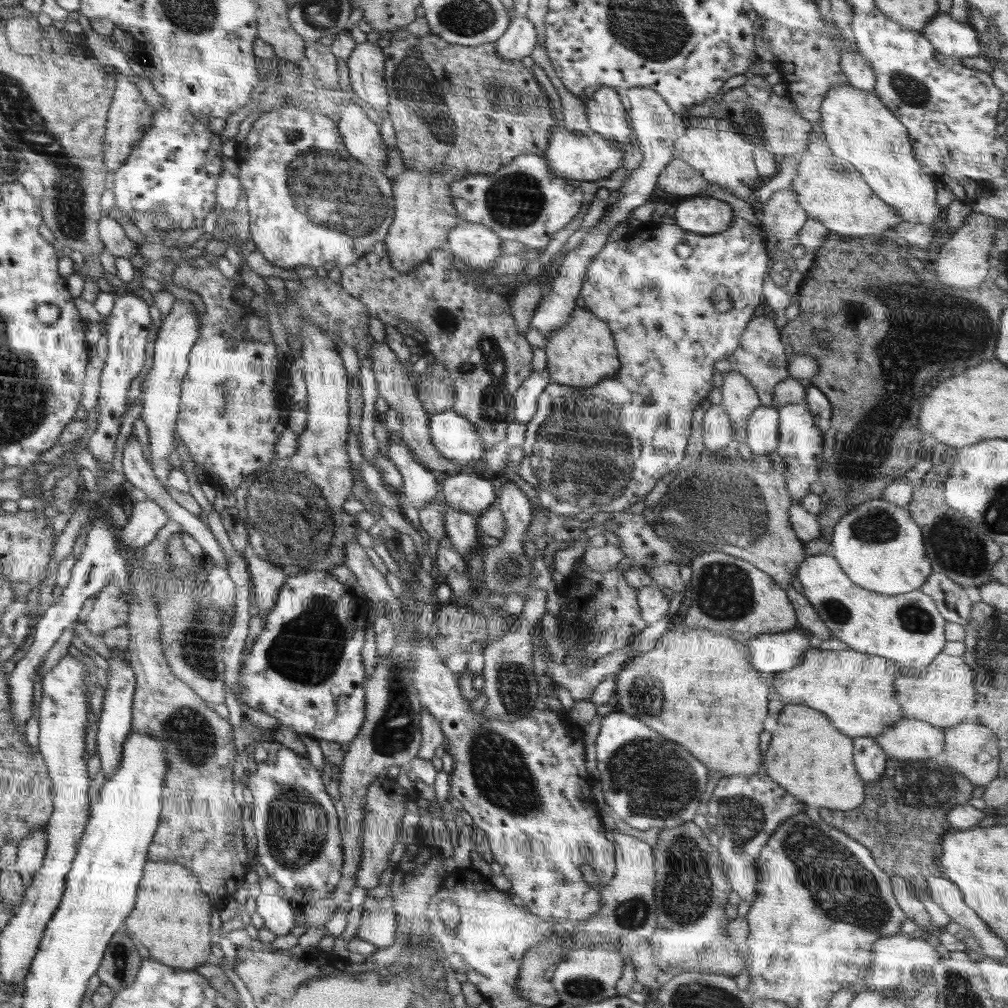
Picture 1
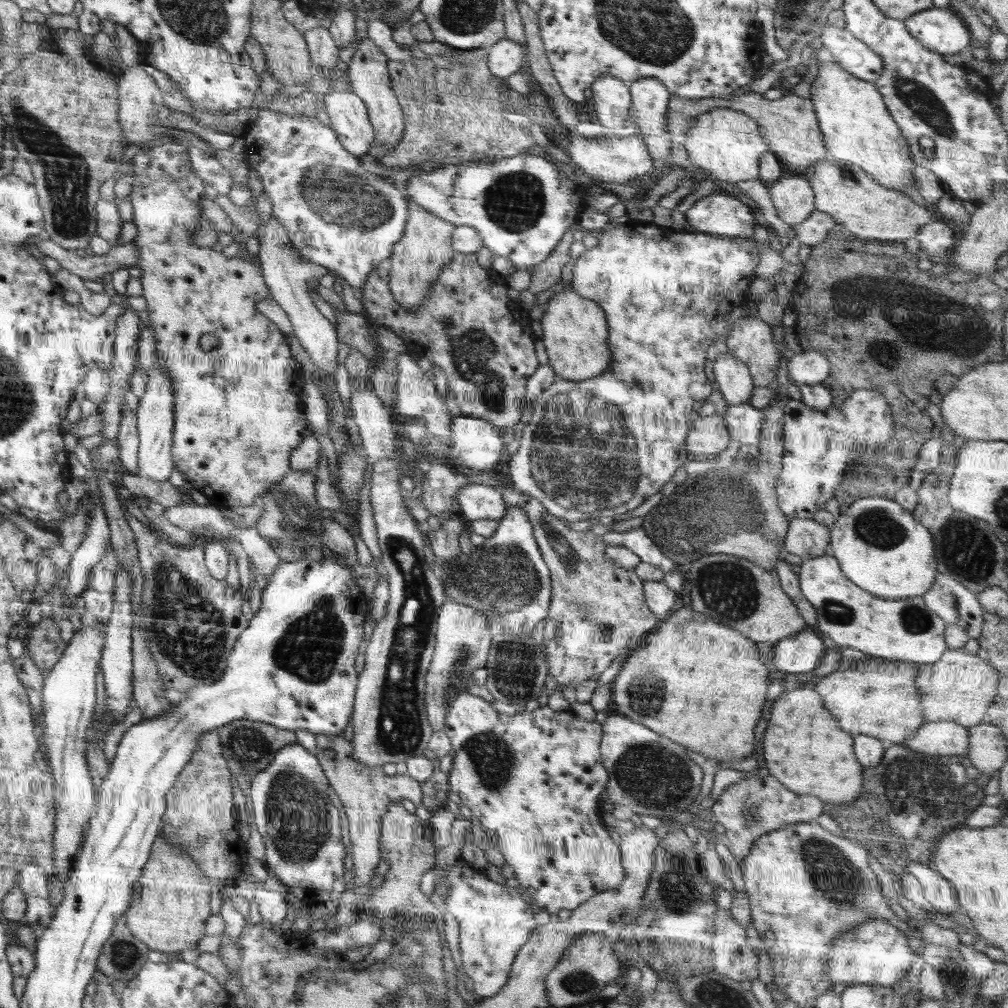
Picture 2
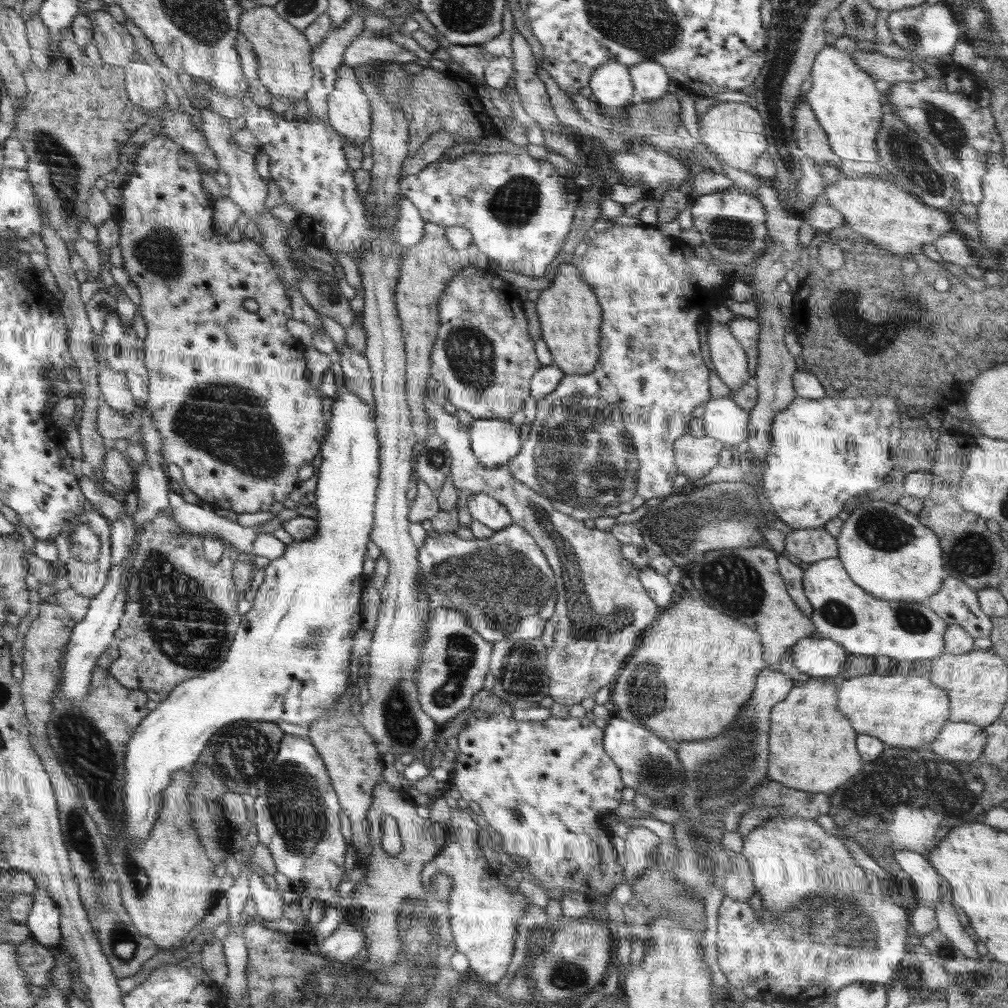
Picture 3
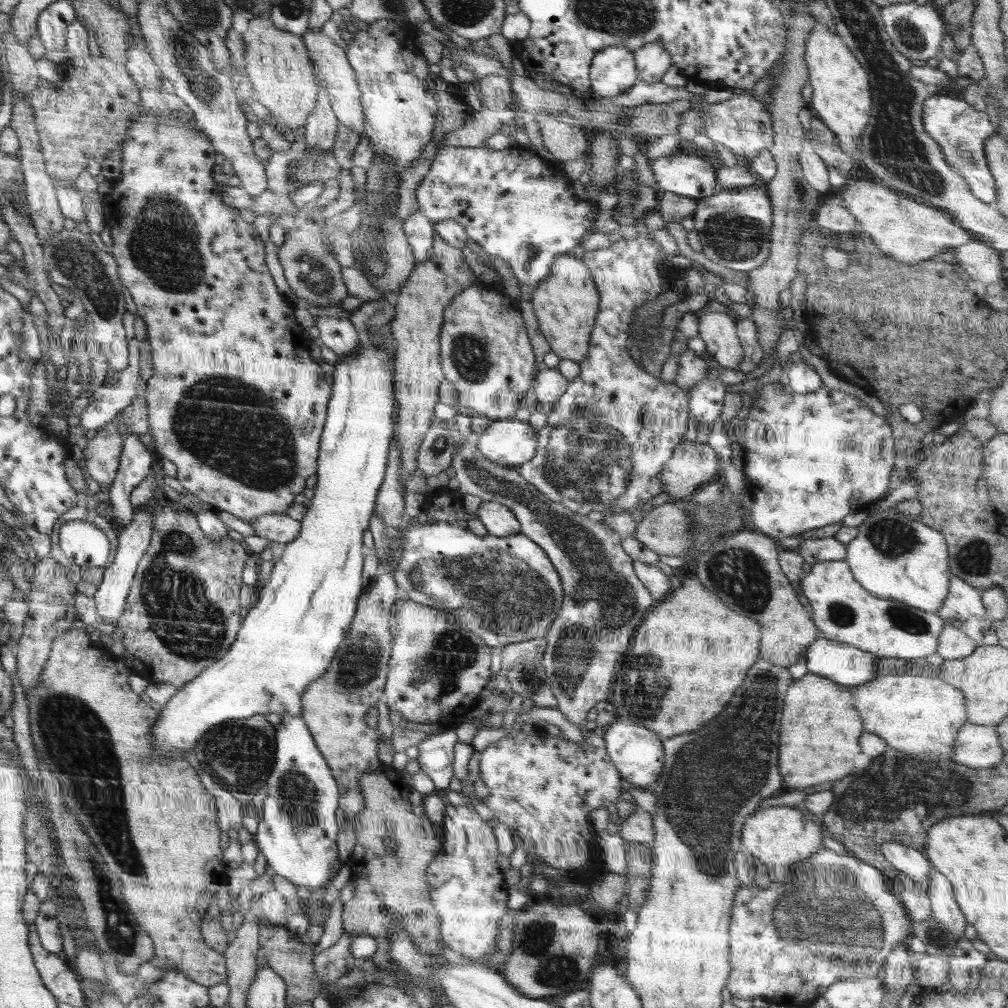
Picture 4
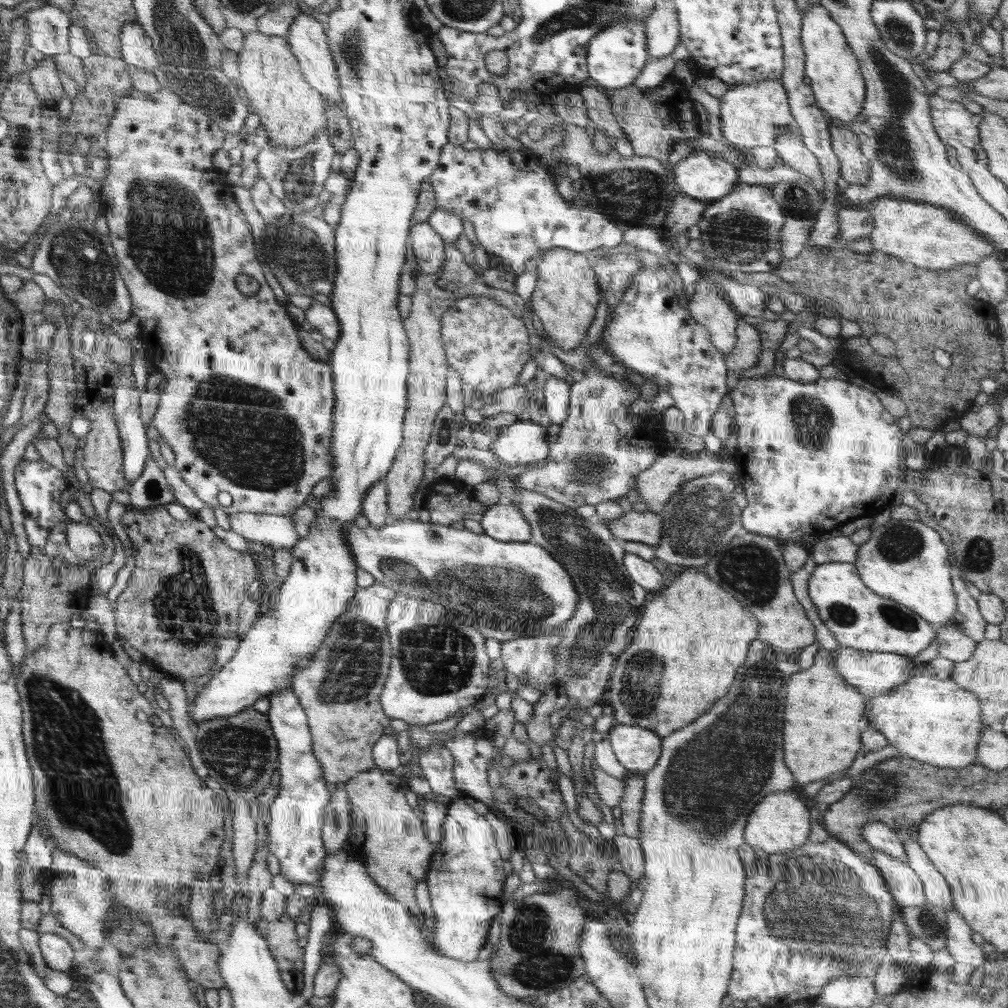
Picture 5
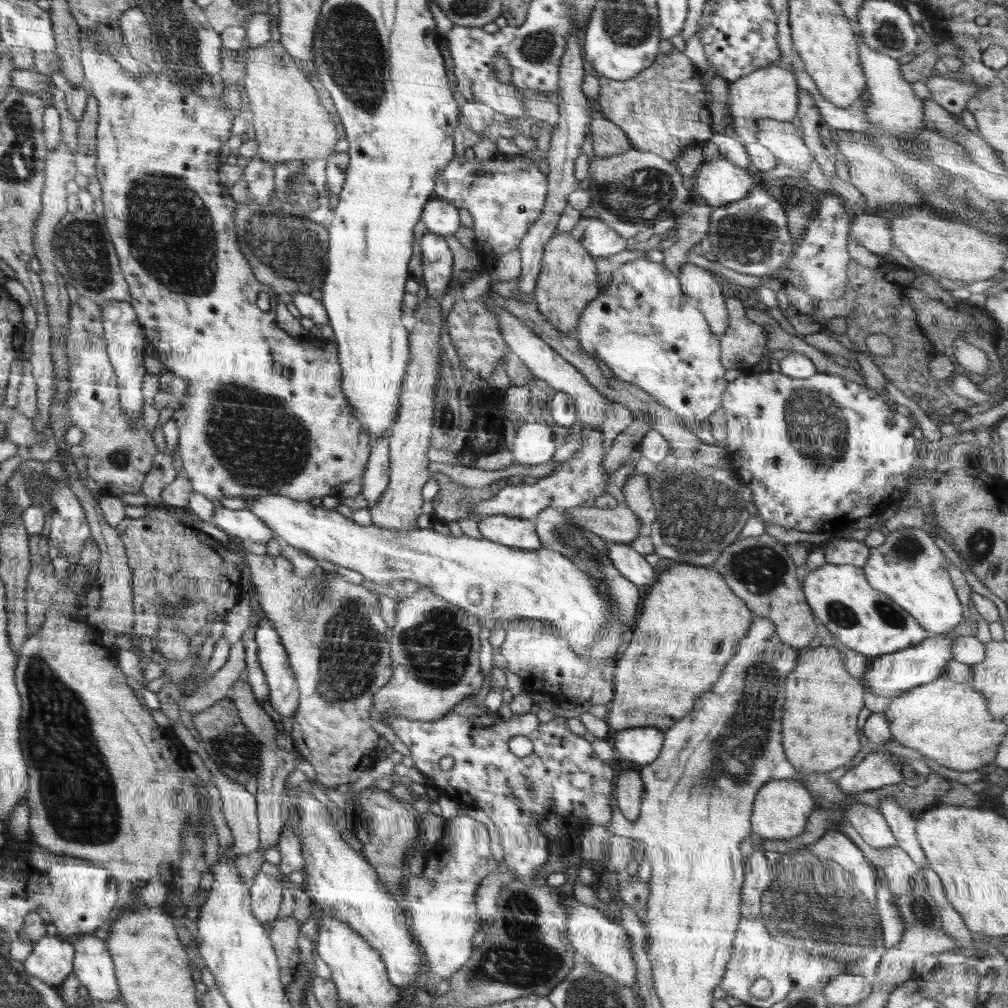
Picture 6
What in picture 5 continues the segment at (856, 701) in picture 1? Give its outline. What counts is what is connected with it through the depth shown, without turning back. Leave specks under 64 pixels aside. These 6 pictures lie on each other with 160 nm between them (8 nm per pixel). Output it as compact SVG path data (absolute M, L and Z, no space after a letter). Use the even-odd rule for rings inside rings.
M918 674L880 696L868 697L865 703L869 726L879 730L903 756L940 768L964 768L977 759L981 735L981 704L969 690L952 679Z

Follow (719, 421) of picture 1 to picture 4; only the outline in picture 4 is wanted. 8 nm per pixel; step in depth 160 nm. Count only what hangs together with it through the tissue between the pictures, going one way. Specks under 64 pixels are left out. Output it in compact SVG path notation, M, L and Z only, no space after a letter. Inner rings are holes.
M684 438L674 447L671 457L663 464L659 472L660 482L664 493L670 494L672 501L684 500L698 492L698 489L706 482L716 478L716 471L721 467L719 458L714 449L707 444L700 444Z

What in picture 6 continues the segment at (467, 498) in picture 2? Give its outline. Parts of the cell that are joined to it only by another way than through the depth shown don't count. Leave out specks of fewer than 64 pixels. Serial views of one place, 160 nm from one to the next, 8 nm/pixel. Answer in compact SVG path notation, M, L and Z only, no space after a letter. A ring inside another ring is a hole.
M493 515L478 522L480 535L487 540L520 550L534 551L541 547L534 522L509 515Z

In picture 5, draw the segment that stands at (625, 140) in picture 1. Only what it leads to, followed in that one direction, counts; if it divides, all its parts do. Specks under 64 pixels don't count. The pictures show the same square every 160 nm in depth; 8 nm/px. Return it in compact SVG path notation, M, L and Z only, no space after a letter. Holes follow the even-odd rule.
M644 20L632 22L612 22L602 28L588 46L587 72L600 89L622 89L633 85L640 75L644 64L649 62L646 52Z

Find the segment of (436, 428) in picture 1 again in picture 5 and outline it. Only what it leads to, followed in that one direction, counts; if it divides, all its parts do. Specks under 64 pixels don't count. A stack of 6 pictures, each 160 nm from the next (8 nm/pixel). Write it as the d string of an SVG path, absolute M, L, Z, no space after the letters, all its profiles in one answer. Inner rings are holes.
M531 420L516 421L500 433L491 451L508 467L537 463L549 455L549 438L542 425Z

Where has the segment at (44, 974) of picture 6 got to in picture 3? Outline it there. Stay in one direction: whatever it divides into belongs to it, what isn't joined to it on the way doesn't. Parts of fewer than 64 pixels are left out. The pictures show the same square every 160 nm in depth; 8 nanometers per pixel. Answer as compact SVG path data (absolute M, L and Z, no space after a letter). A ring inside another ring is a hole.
M37 888L32 898L33 905L25 925L41 945L55 948L61 942L60 908L43 888Z

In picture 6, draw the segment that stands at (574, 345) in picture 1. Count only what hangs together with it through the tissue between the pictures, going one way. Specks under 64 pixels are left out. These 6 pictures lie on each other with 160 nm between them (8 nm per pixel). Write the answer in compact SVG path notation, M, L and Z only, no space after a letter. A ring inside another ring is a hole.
M556 233L546 243L534 288L534 303L561 333L573 335L584 307L600 292L594 257L570 233Z

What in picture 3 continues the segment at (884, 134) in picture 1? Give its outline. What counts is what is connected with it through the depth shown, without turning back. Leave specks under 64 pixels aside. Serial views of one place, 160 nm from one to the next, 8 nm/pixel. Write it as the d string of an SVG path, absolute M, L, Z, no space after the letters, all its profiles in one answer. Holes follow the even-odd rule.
M827 45L815 58L811 68L812 88L803 100L814 111L815 118L826 131L829 146L840 159L878 162L876 137L883 106L875 80L866 74L848 54Z

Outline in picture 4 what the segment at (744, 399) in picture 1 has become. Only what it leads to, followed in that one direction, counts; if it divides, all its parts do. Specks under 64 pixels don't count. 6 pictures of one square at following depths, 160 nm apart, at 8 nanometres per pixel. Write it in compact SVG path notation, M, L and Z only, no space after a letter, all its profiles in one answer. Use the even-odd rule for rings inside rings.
M708 312L699 317L699 336L706 344L706 352L723 367L738 369L744 351L738 338L737 317L728 313Z

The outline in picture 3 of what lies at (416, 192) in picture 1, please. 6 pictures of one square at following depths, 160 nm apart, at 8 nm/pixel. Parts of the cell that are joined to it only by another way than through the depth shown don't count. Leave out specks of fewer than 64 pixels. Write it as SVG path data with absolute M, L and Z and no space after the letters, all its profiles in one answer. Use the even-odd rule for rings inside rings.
M425 222L424 236L414 246L404 247L401 274L396 285L397 315L401 320L405 342L405 397L410 409L411 425L417 440L427 440L429 416L425 407L426 381L431 378L431 352L439 325L439 299L447 284L463 269L458 251L450 246L445 227Z

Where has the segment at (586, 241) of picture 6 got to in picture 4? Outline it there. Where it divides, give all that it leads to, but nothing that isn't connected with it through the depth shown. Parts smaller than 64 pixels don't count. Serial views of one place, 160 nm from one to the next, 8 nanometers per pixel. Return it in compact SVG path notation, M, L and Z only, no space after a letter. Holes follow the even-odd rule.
M444 146L437 150L436 158L424 180L417 188L416 196L421 212L433 223L455 220L461 224L468 237L476 241L491 258L502 258L510 264L510 270L522 284L535 288L550 274L551 264L558 255L577 248L589 230L612 234L619 222L610 214L595 213L586 200L572 195L568 189L572 179L557 166L541 159L531 148L513 146L505 150Z

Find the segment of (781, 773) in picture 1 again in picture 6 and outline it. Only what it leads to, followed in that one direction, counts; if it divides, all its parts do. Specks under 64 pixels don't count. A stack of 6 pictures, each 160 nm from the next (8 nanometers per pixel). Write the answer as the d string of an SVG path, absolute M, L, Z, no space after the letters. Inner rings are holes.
M820 645L814 648L807 648L800 651L799 660L794 667L794 670L790 671L790 676L786 678L786 704L784 704L784 716L782 716L782 744L784 744L784 750L786 750L786 756L788 760L794 764L796 771L803 773L814 772L816 774L824 772L829 775L837 775L844 769L848 768L851 760L854 758L855 754L860 750L860 740L858 740L858 714L860 710L864 708L864 694L866 687L862 684L862 680L852 676L845 667L844 655L836 647L827 647L826 645Z

